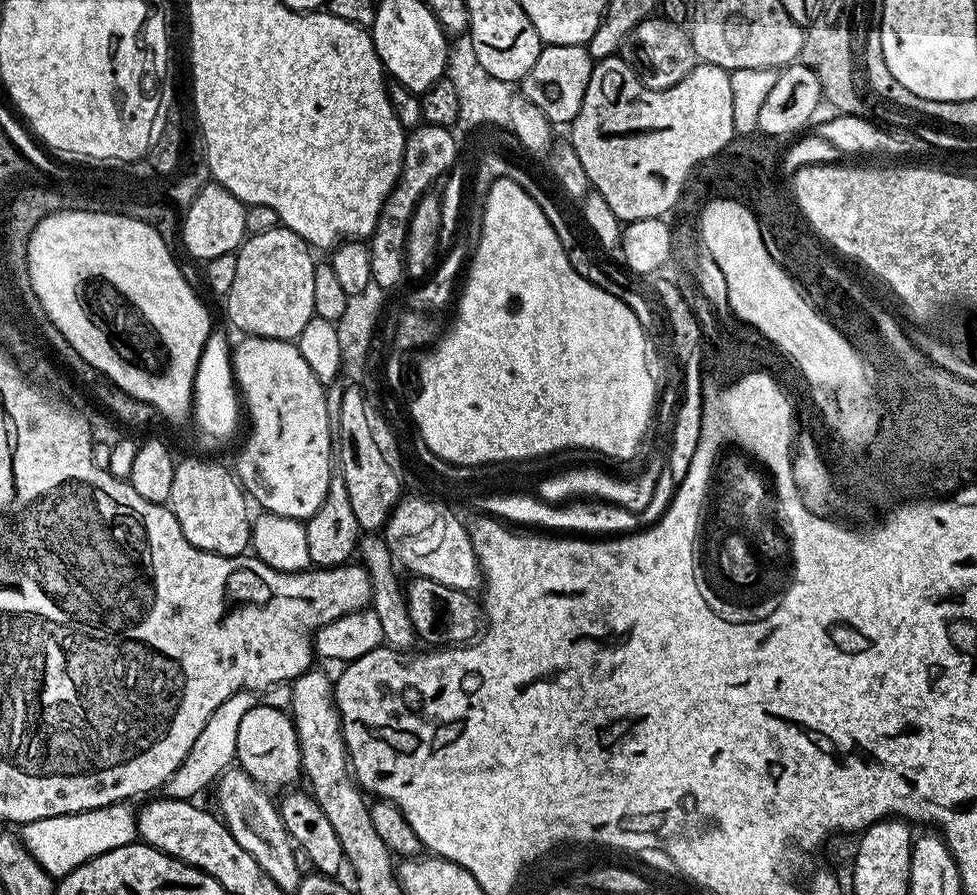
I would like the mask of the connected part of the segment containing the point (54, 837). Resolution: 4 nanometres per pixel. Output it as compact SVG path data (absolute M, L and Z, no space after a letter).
M128 802L111 804L105 808L95 808L89 812L75 812L69 816L42 818L19 829L19 839L37 862L46 869L53 878L68 876L78 866L95 856L106 854L115 848L133 843L138 836L138 816L133 805Z

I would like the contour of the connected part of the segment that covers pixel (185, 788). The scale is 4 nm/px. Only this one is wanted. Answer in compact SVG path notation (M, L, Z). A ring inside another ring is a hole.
M239 692L234 694L231 700L222 702L218 710L214 710L212 719L202 726L202 734L190 746L190 754L174 770L174 774L168 780L166 792L173 800L192 800L196 798L203 788L211 789L217 783L218 778L233 767L236 758L236 747L238 746L238 726L242 726L242 718L254 707L254 696L251 692ZM219 720L232 720L230 724L216 724Z

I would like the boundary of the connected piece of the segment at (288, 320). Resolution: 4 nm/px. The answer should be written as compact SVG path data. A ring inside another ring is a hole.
M283 226L249 235L236 252L238 271L226 297L229 322L250 336L295 341L302 334L302 326L314 315L317 261L312 260L312 255L310 245Z

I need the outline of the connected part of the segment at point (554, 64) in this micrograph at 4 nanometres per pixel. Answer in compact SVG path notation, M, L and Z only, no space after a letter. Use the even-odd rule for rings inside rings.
M544 44L538 54L538 62L530 66L530 70L523 78L522 94L542 110L542 114L546 116L551 125L571 125L578 110L582 110L593 63L592 56L585 45Z

